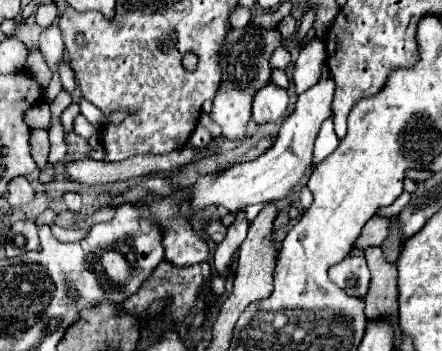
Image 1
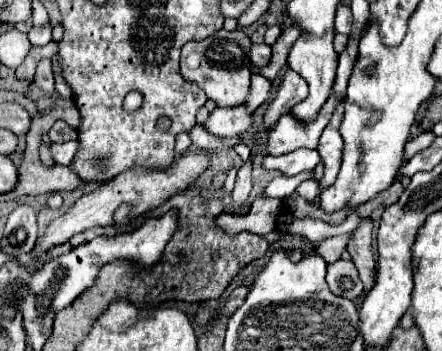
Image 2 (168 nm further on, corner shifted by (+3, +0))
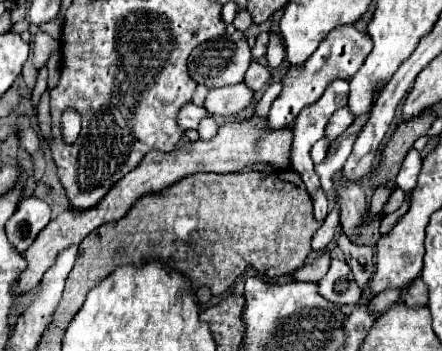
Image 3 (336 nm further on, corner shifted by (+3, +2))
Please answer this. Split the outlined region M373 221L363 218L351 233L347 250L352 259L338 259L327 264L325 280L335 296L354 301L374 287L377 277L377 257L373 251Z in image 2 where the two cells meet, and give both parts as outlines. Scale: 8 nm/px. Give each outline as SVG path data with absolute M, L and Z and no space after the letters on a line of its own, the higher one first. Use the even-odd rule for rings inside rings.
M370 217L363 218L360 225L351 233L347 244L351 260L354 262L362 281L364 293L374 287L378 271L377 257L372 247L374 238L372 222Z
M338 259L336 262L327 264L325 280L335 296L354 301L363 293L362 281L351 259Z

